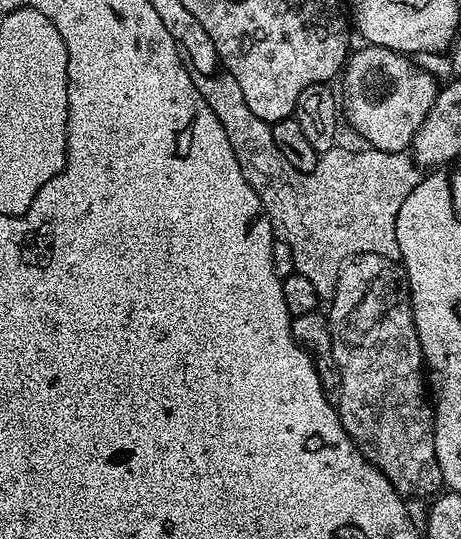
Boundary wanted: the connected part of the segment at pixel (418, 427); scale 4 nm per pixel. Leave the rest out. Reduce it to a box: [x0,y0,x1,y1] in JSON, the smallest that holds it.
[328,252,443,498]

